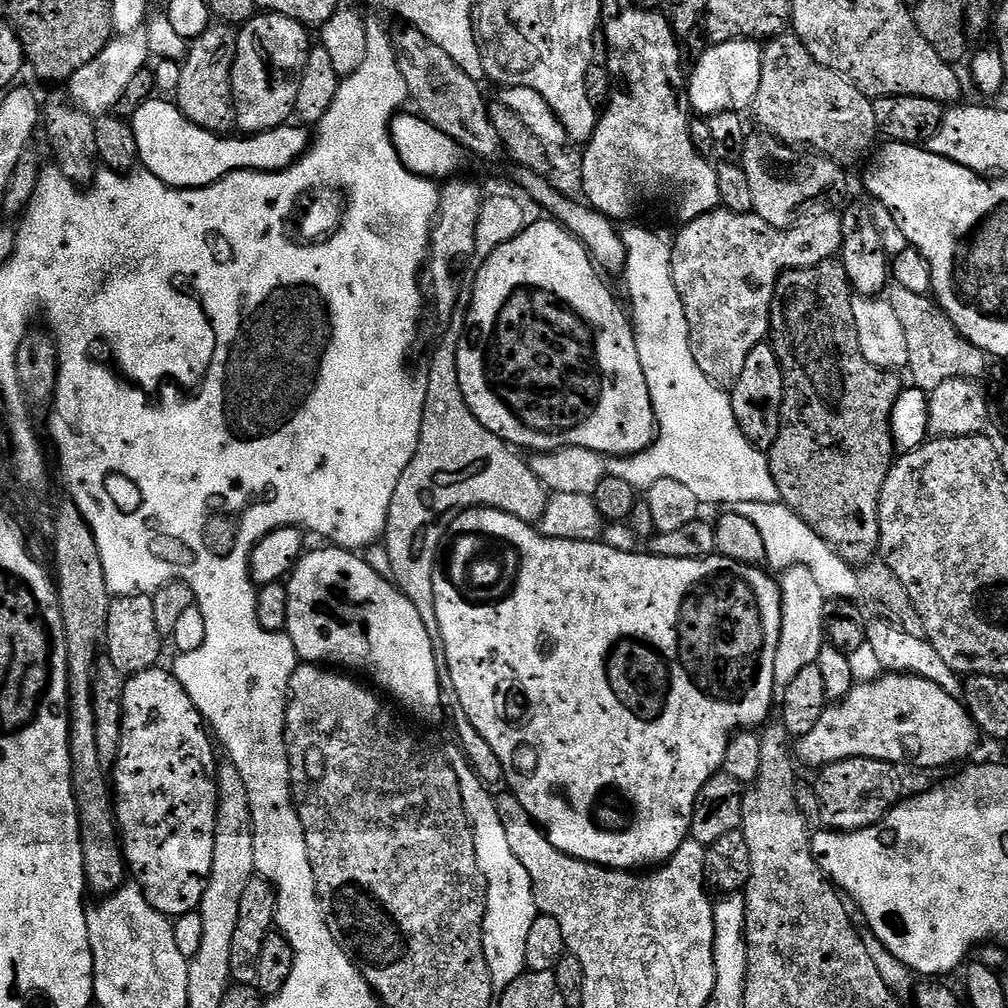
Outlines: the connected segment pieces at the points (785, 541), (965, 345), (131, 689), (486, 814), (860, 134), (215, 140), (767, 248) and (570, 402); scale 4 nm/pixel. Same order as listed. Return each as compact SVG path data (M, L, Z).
M742 502L735 505L734 510L742 514L742 518L754 522L758 534L762 534L762 543L766 546L766 564L773 573L783 574L789 568L808 568L810 574L814 574L814 582L822 586L825 597L828 600L859 601L860 573L851 564L847 564L841 556L835 552L831 544L827 544L820 535L802 519L793 508L781 502Z
M899 286L889 287L886 293L888 303L894 306L902 334L906 334L908 351L907 375L912 375L911 383L923 392L931 393L942 382L951 380L979 381L980 375L988 368L989 357L978 346L974 346L950 322L950 318L931 295L913 294Z
M157 666L146 670L137 676L127 677L124 685L124 717L122 718L122 746L118 750L118 758L110 772L110 780L114 785L114 799L116 802L116 821L120 827L120 842L124 854L124 863L128 865L128 871L134 883L146 894L146 902L154 906L162 915L175 918L195 913L202 902L202 894L206 894L206 886L210 878L210 866L214 858L214 834L216 833L216 815L218 814L218 786L216 774L218 771L218 759L212 753L214 740L206 727L200 712L190 702L190 694L180 685L175 675L168 672L164 666Z
M446 670L440 673L440 695L443 707L452 715L456 736L460 739L469 762L472 763L473 769L468 765L467 758L460 753L460 748L456 744L448 744L442 749L444 759L451 763L458 774L458 786L462 786L464 809L468 815L468 821L472 823L472 831L476 833L474 850L478 854L478 866L482 866L488 883L488 905L484 915L484 953L486 962L492 968L490 978L493 985L503 990L526 971L524 966L526 937L530 935L530 926L534 926L538 915L536 903L532 897L532 883L530 874L526 874L526 866L522 866L522 862L514 858L514 850L510 850L510 842L506 839L506 829L502 826L502 818L498 818L496 796L488 793L488 788L484 785L501 783L504 780L504 767L498 762L494 750L490 750L490 742L486 742L486 738L482 738L482 734L474 730L470 718L466 718L466 710L462 710L462 702L458 702L454 682L450 682L450 674Z
M795 34L775 37L763 45L762 74L750 112L756 115L767 135L789 146L815 150L841 166L849 166L859 156L866 155L868 147L878 140L872 105L873 101L858 86L817 62Z
M168 98L147 100L130 117L130 123L134 138L138 142L138 154L143 171L154 174L163 184L169 184L172 188L205 188L232 172L284 172L292 167L310 147L309 129L299 123L289 122L269 132L254 132L241 136L220 135L190 122L190 118L181 114L175 103Z
M721 206L714 212L687 221L676 240L671 241L674 286L686 310L694 362L698 362L698 370L702 370L706 378L725 390L738 382L746 367L746 354L750 354L754 346L765 343L769 335L772 299L780 275L795 268L818 266L824 260L839 257L842 246L840 216L824 212L813 220L806 220L790 228L775 228L753 211L734 214Z
M543 218L535 224L529 223L510 242L498 246L494 254L490 254L475 269L476 281L472 284L472 309L466 312L464 335L460 348L456 352L458 358L458 382L462 386L464 401L469 410L478 418L490 434L494 434L505 444L516 450L529 448L529 453L553 452L559 448L585 448L601 452L605 458L619 458L633 456L645 452L658 431L656 415L650 402L650 390L646 382L646 374L642 374L642 362L638 358L636 334L632 326L629 313L620 309L618 301L612 297L612 292L600 281L601 273L588 249L576 237L568 233L563 224L551 219Z

